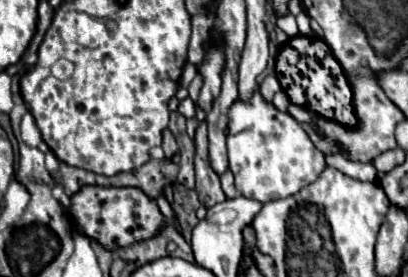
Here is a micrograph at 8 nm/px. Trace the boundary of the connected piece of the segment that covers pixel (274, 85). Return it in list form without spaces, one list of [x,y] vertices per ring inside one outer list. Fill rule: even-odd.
[[[269,73],[269,75],[263,79],[263,83],[261,83],[259,89],[261,89],[261,95],[265,95],[265,99],[271,101],[273,95],[275,95],[277,91],[281,91],[281,85],[279,85],[275,73]]]

